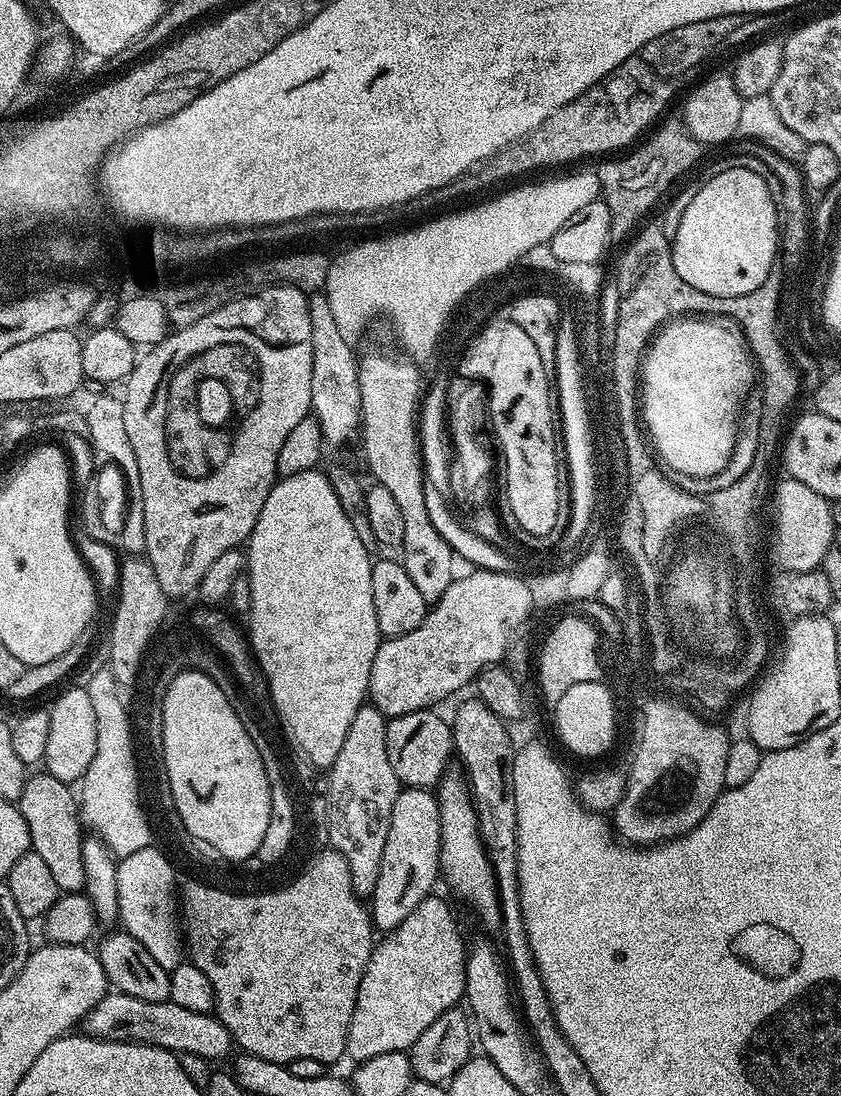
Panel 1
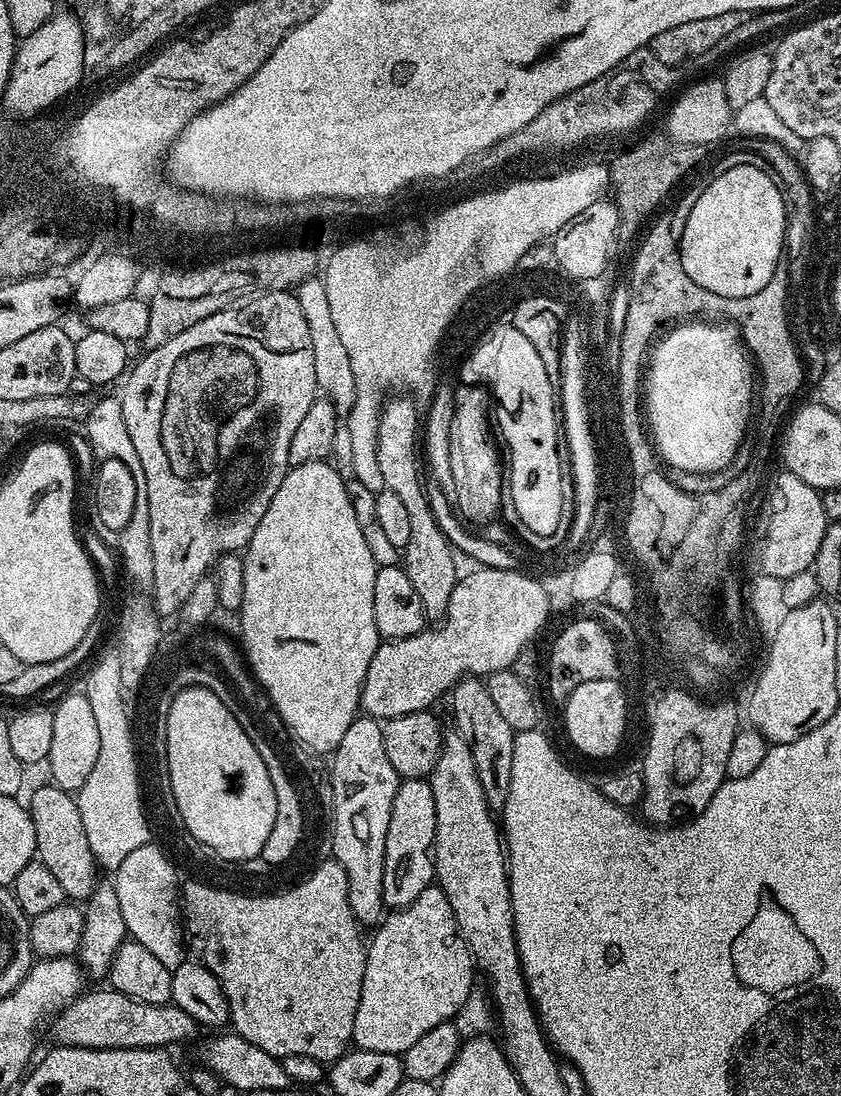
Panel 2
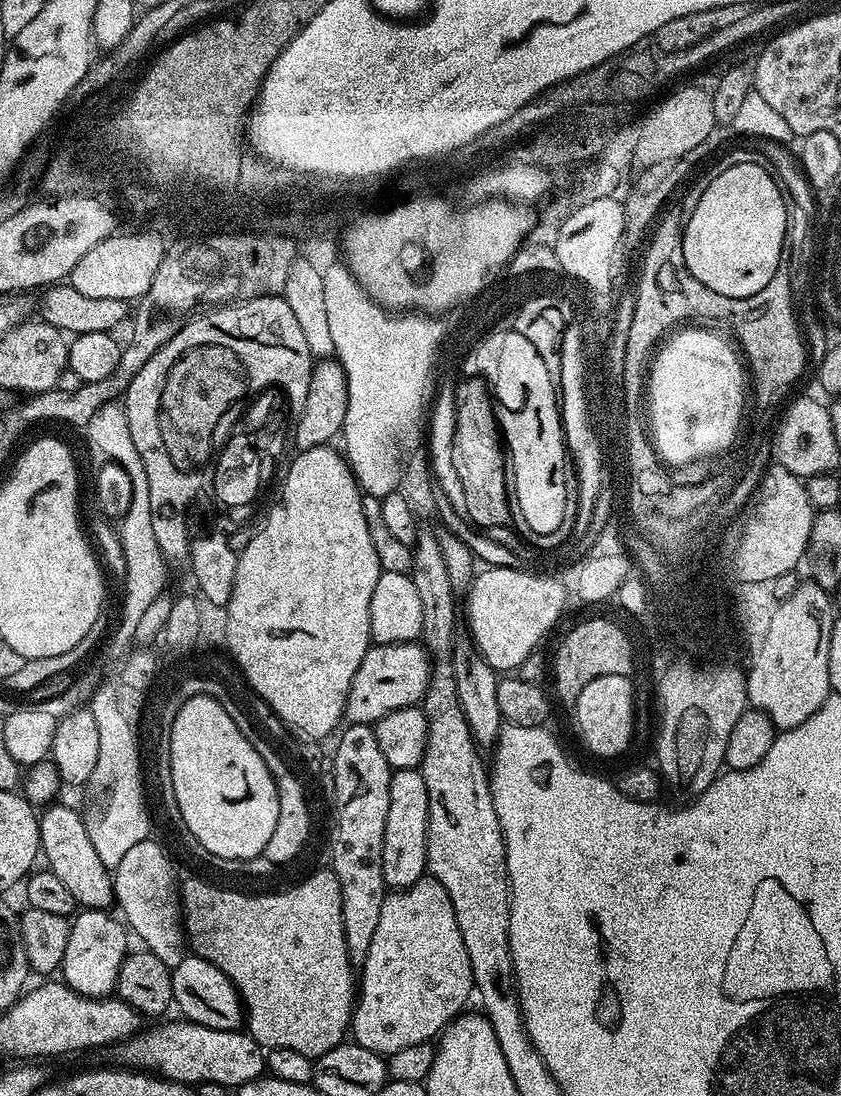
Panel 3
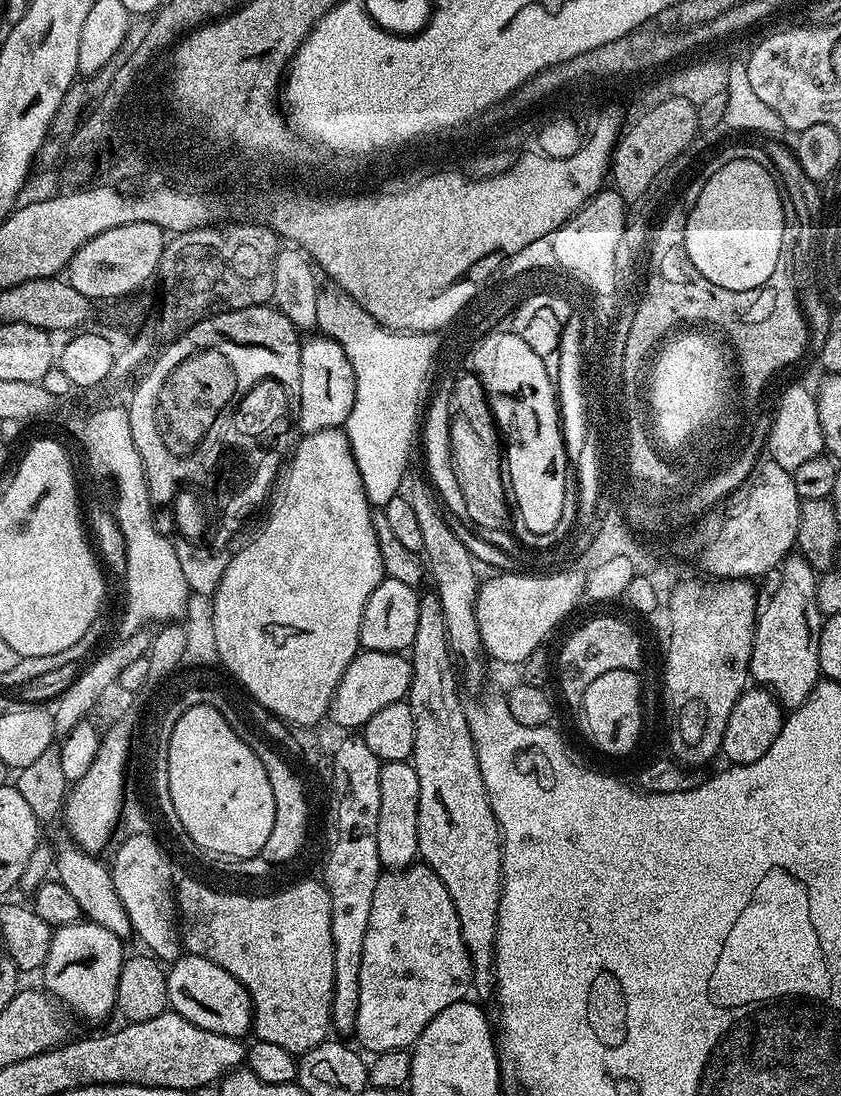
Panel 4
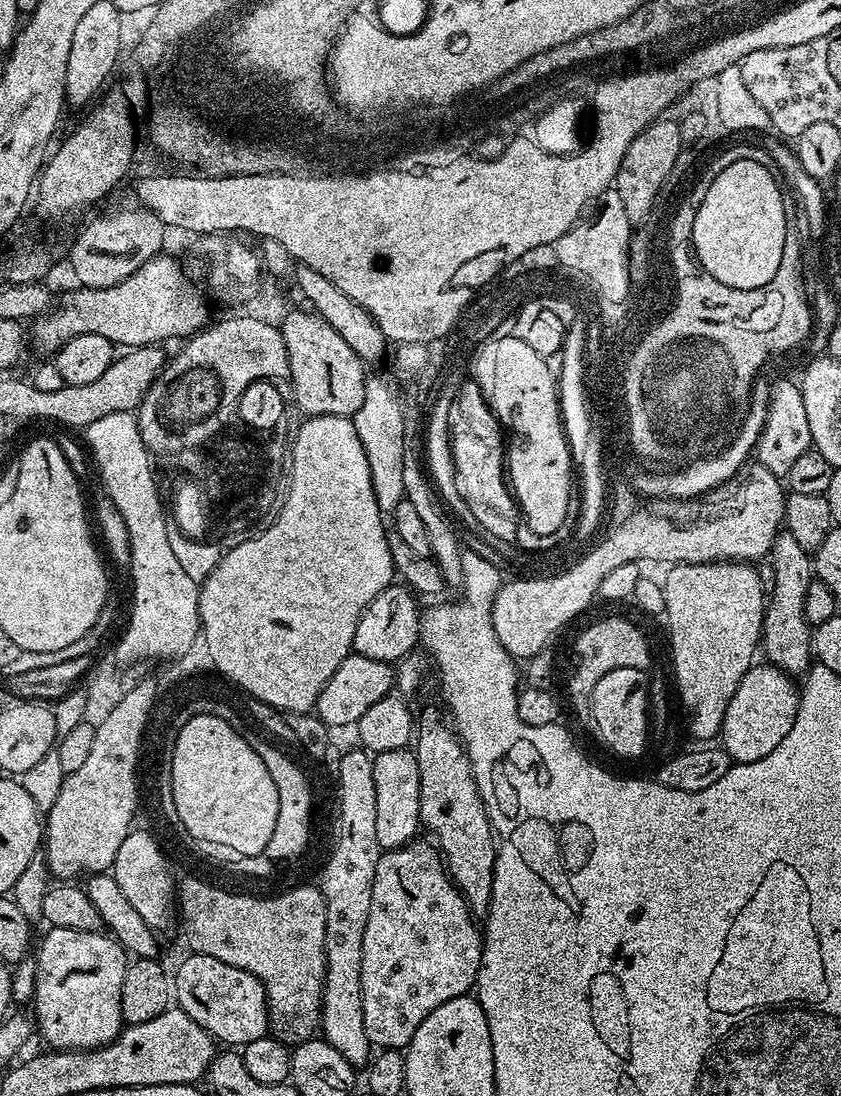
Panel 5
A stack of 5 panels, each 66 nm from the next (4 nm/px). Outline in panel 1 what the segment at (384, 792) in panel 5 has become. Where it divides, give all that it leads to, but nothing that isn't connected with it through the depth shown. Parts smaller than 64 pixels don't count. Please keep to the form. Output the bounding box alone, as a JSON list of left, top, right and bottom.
[370,787,440,933]

